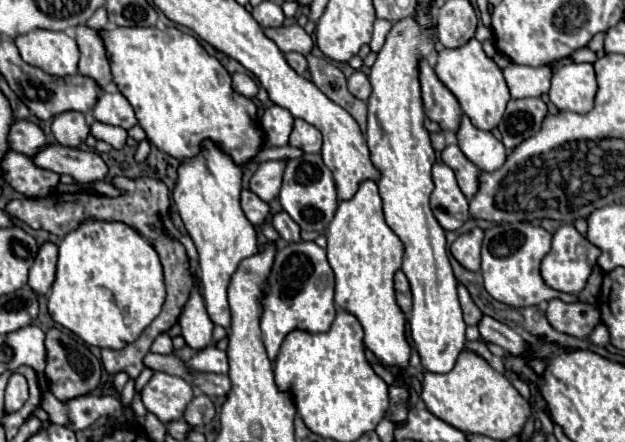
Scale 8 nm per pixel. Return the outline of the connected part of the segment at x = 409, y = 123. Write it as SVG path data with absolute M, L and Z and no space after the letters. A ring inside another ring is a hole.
M413 16L401 18L393 22L391 32L383 48L377 54L375 64L371 66L369 80L373 92L369 96L369 116L367 116L367 146L371 152L371 162L379 170L381 178L377 182L379 194L383 200L383 212L389 228L401 238L405 244L403 266L411 290L413 290L413 312L411 312L411 334L421 356L423 368L429 372L449 372L455 366L459 352L465 348L465 322L461 316L461 306L457 298L457 282L451 272L451 264L447 258L447 244L445 244L445 230L435 220L429 208L429 196L433 192L431 180L431 166L435 162L435 152L429 140L429 132L423 126L425 112L421 102L421 88L419 88L419 62L437 50L437 28L421 26Z

